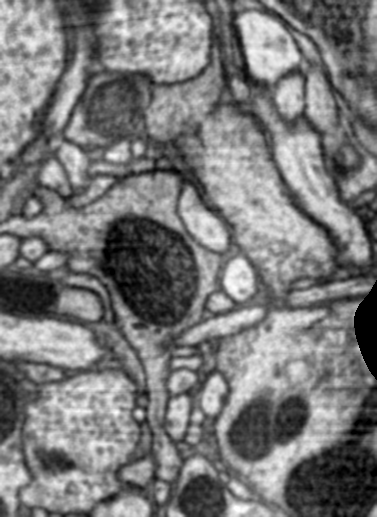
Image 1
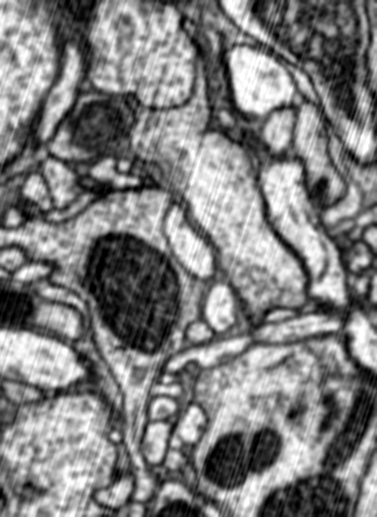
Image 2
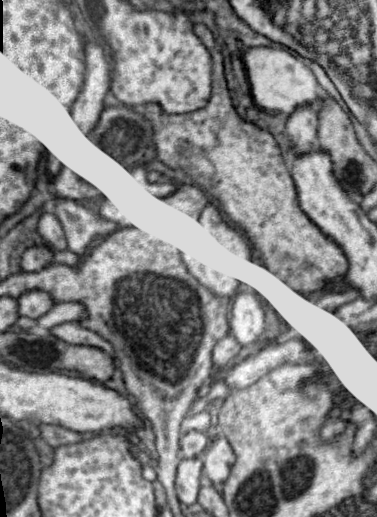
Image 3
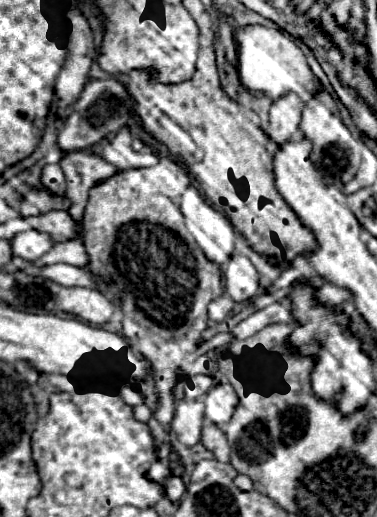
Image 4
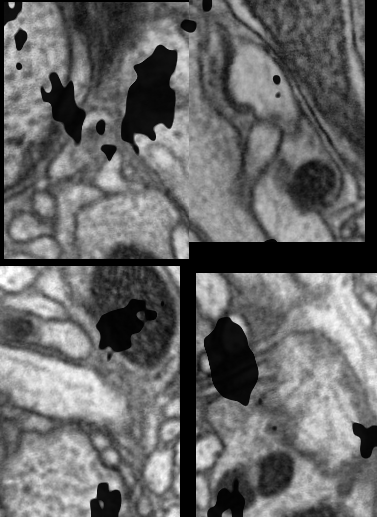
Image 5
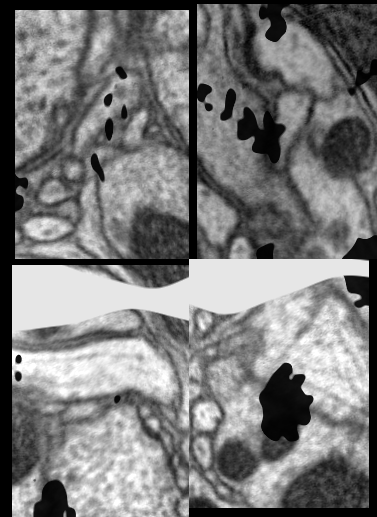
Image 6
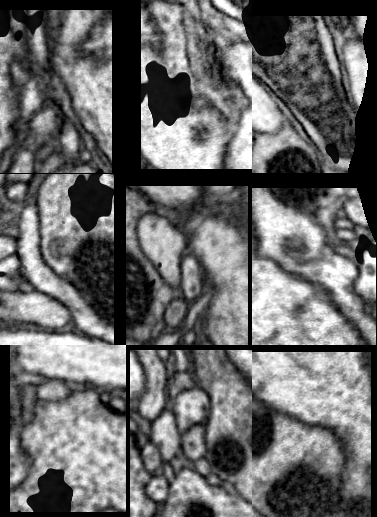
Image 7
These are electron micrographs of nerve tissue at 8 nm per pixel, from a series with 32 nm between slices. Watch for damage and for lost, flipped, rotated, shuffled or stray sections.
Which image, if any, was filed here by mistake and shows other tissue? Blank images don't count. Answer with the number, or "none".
none

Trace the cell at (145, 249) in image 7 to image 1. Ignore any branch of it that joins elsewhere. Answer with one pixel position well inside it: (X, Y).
(209, 230)

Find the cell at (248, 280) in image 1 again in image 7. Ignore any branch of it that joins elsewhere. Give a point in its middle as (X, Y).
(191, 273)

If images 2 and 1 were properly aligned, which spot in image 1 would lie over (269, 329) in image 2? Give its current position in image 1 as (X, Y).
(293, 296)

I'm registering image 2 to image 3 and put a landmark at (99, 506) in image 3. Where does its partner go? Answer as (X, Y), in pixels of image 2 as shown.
(58, 466)

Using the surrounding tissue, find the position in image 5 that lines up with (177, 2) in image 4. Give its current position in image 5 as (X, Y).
(175, 29)

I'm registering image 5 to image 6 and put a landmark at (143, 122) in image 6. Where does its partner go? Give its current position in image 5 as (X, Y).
(117, 164)

